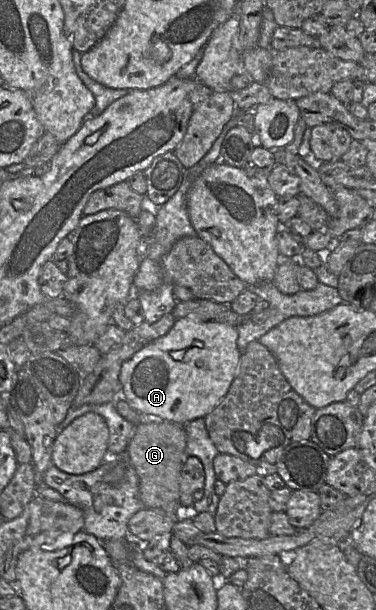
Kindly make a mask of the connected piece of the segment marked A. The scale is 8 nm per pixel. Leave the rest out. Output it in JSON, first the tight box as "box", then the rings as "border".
{"box":[121,318,241,424],"border":[[[191,318],[175,320],[167,334],[144,346],[122,364],[121,398],[146,420],[165,420],[186,424],[209,414],[227,394],[236,376],[241,354],[237,346],[238,329],[217,321],[199,321]]]}

